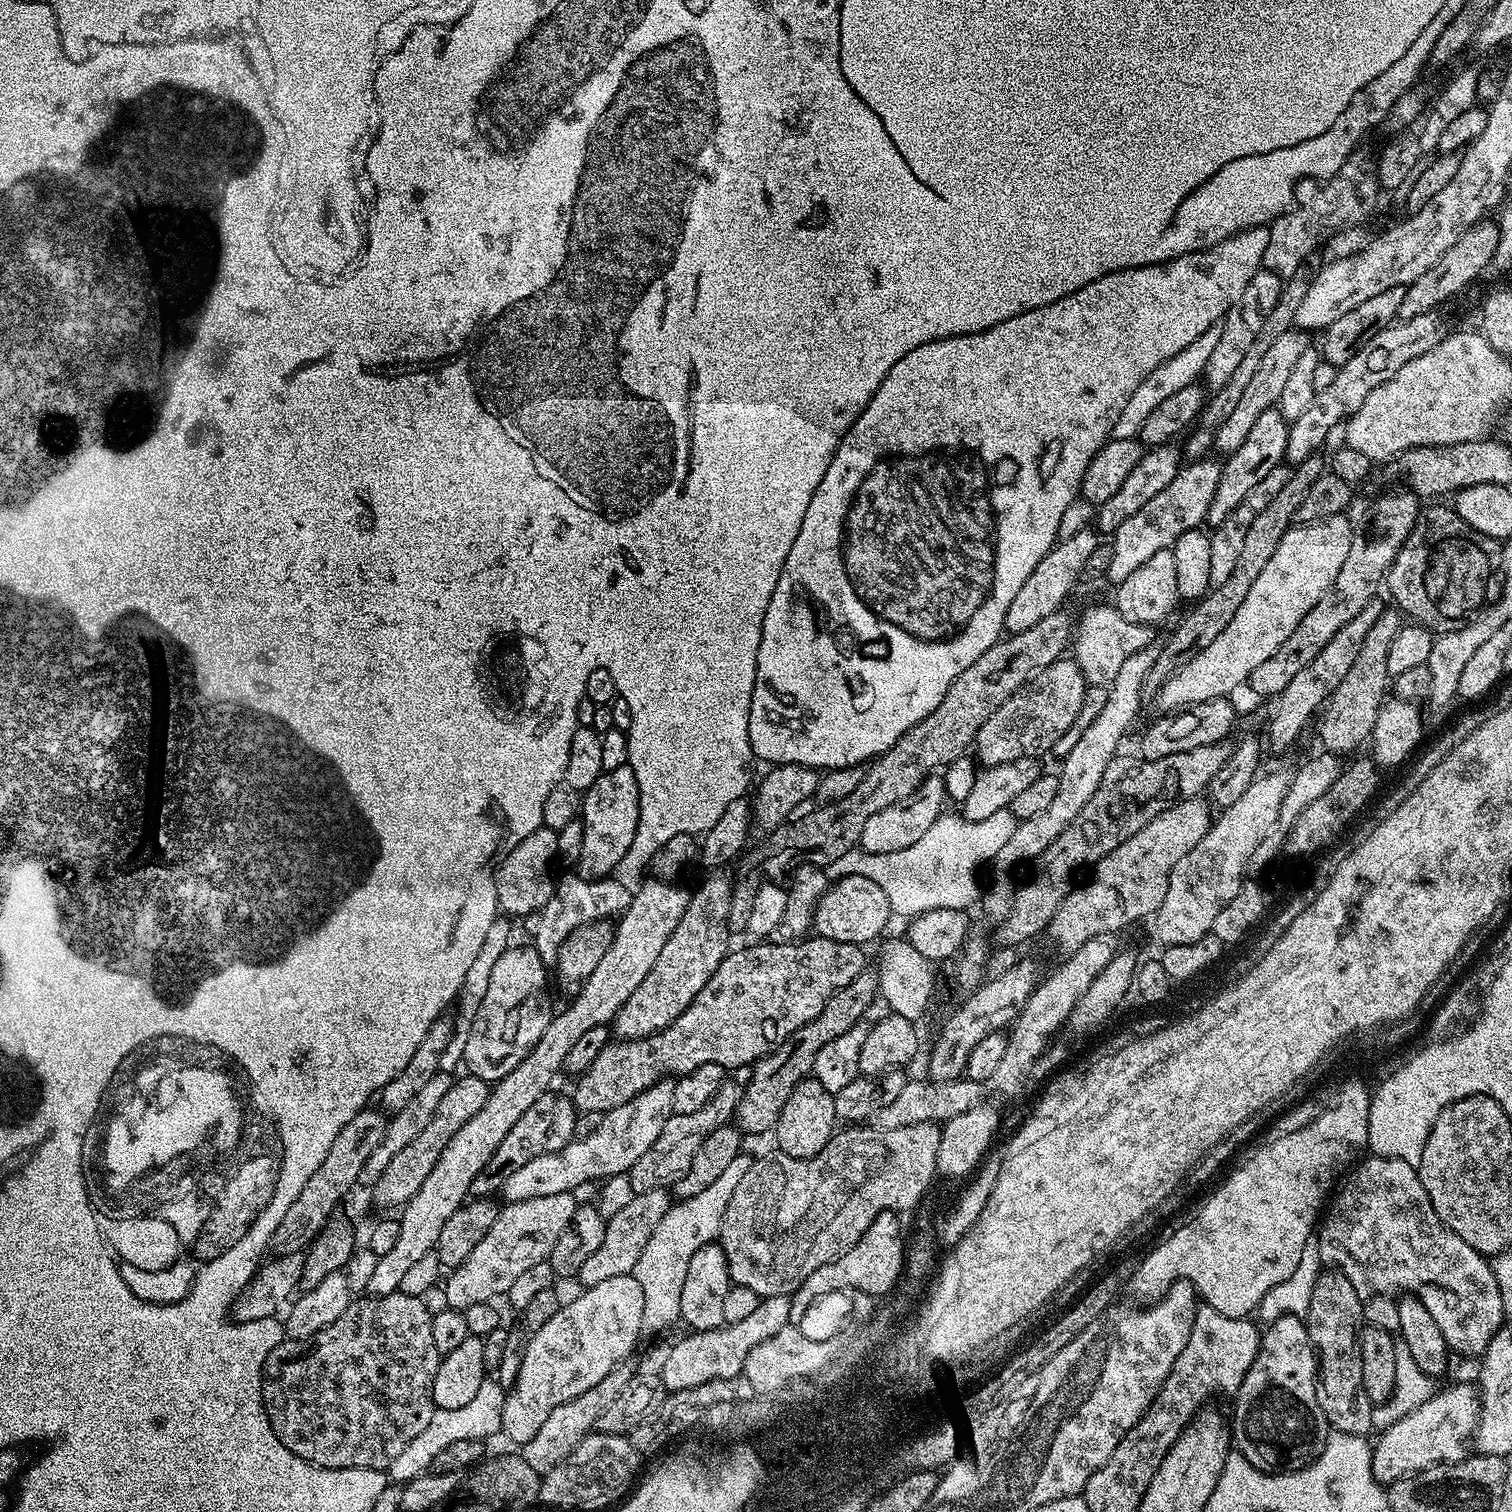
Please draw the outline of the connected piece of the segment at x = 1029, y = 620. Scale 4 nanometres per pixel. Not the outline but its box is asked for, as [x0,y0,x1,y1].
[1004,527,1101,633]

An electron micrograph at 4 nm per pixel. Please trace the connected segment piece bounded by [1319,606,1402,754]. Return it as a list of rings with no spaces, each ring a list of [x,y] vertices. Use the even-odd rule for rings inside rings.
[[[1385,607],[1380,613],[1378,622],[1370,626],[1366,638],[1362,638],[1362,647],[1354,657],[1354,663],[1346,673],[1346,678],[1338,682],[1338,690],[1326,701],[1320,720],[1320,740],[1325,749],[1333,754],[1350,752],[1360,743],[1367,741],[1374,730],[1374,722],[1378,718],[1378,710],[1386,699],[1390,688],[1388,674],[1388,655],[1390,642],[1402,627],[1402,616],[1395,607]],[[1328,708],[1328,709],[1327,709]],[[1324,714],[1324,717],[1322,717]]]

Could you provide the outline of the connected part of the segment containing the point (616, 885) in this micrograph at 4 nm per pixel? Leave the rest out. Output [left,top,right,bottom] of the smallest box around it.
[534,874,633,966]

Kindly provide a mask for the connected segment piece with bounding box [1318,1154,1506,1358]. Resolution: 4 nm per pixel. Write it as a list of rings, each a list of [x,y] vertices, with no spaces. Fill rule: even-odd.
[[[1368,1154],[1343,1177],[1339,1188],[1331,1197],[1318,1228],[1320,1256],[1328,1263],[1325,1265],[1335,1265],[1361,1297],[1399,1292],[1418,1297],[1422,1306],[1430,1310],[1434,1322],[1438,1322],[1438,1330],[1442,1330],[1453,1353],[1479,1357],[1506,1320],[1498,1280],[1494,1278],[1489,1257],[1462,1242],[1462,1238],[1438,1218],[1426,1194],[1426,1186],[1422,1186],[1419,1171],[1398,1158]]]

